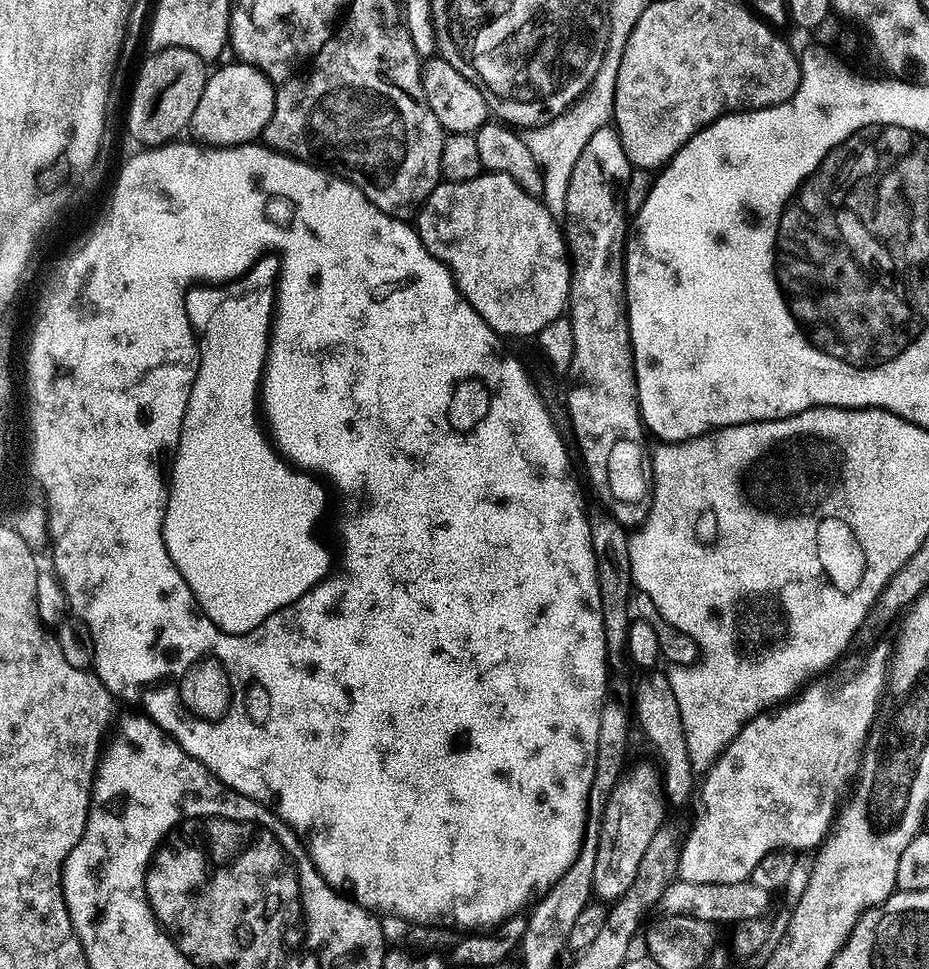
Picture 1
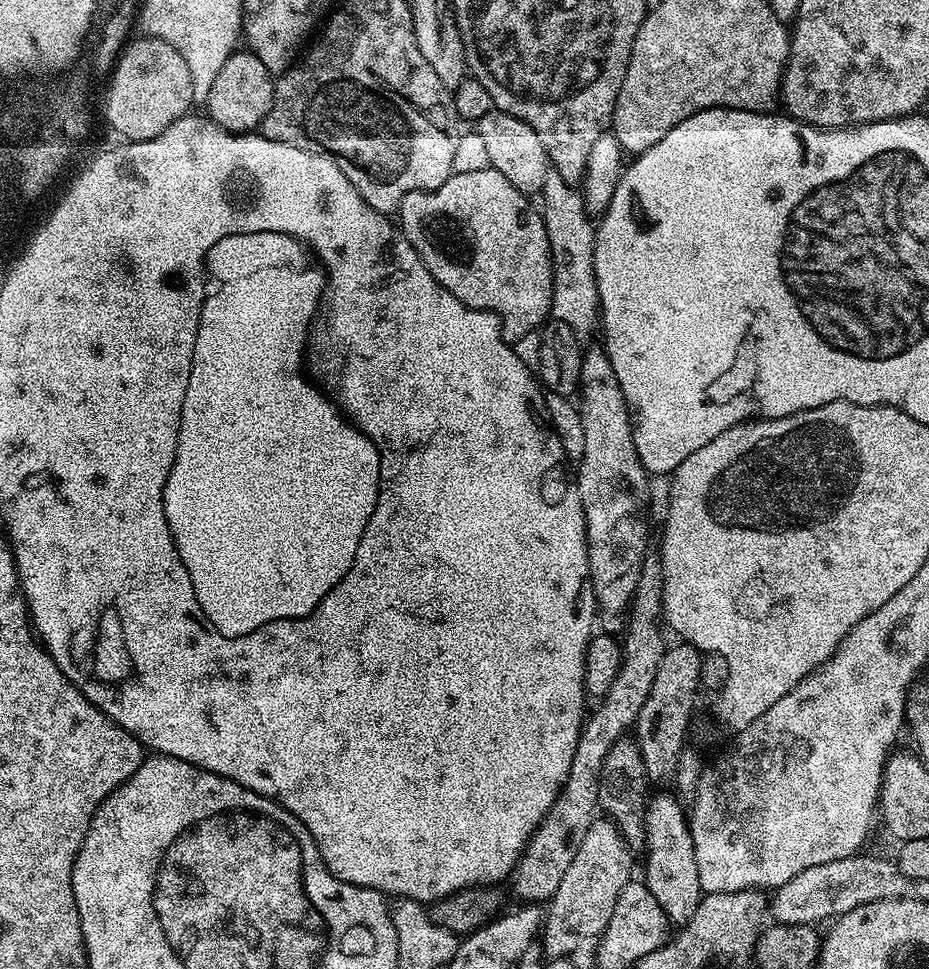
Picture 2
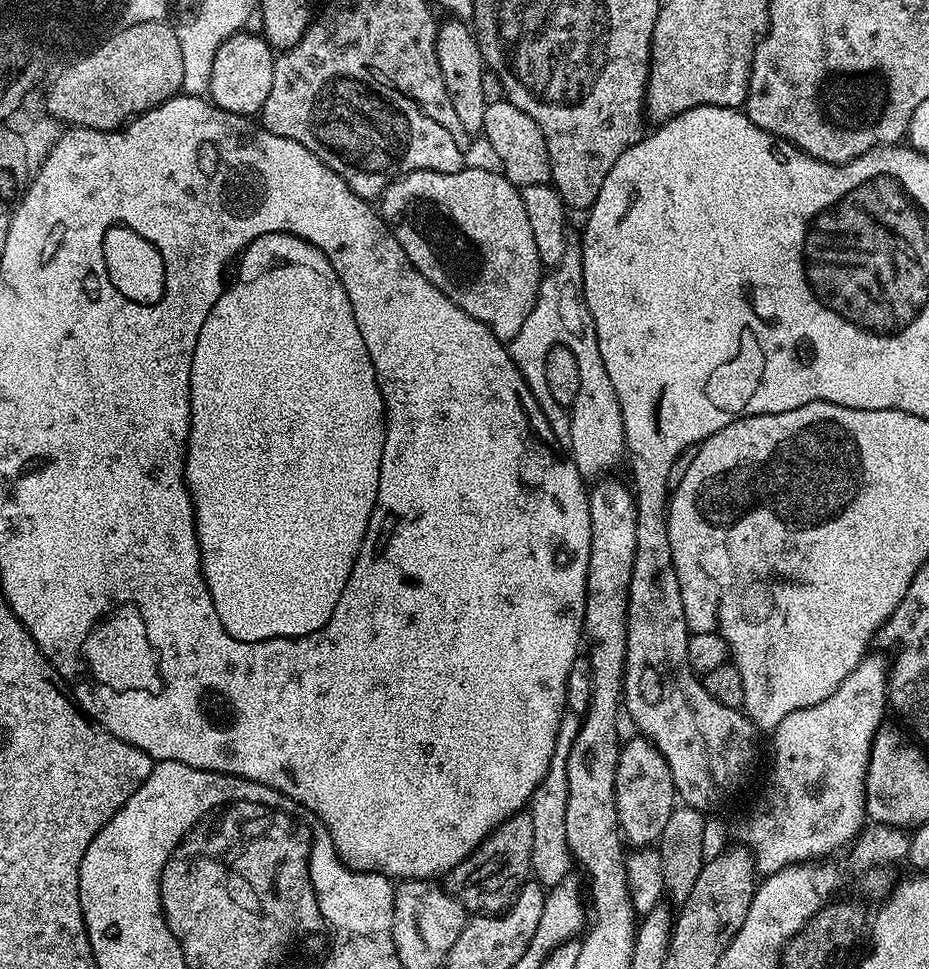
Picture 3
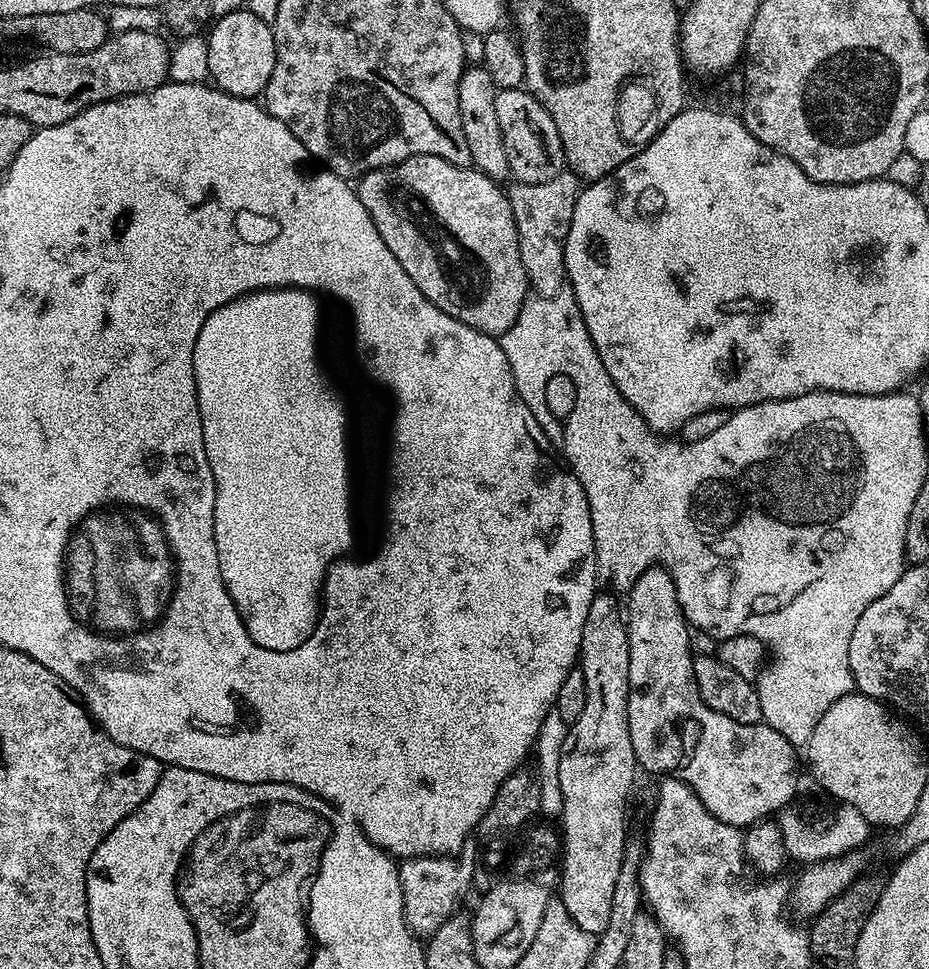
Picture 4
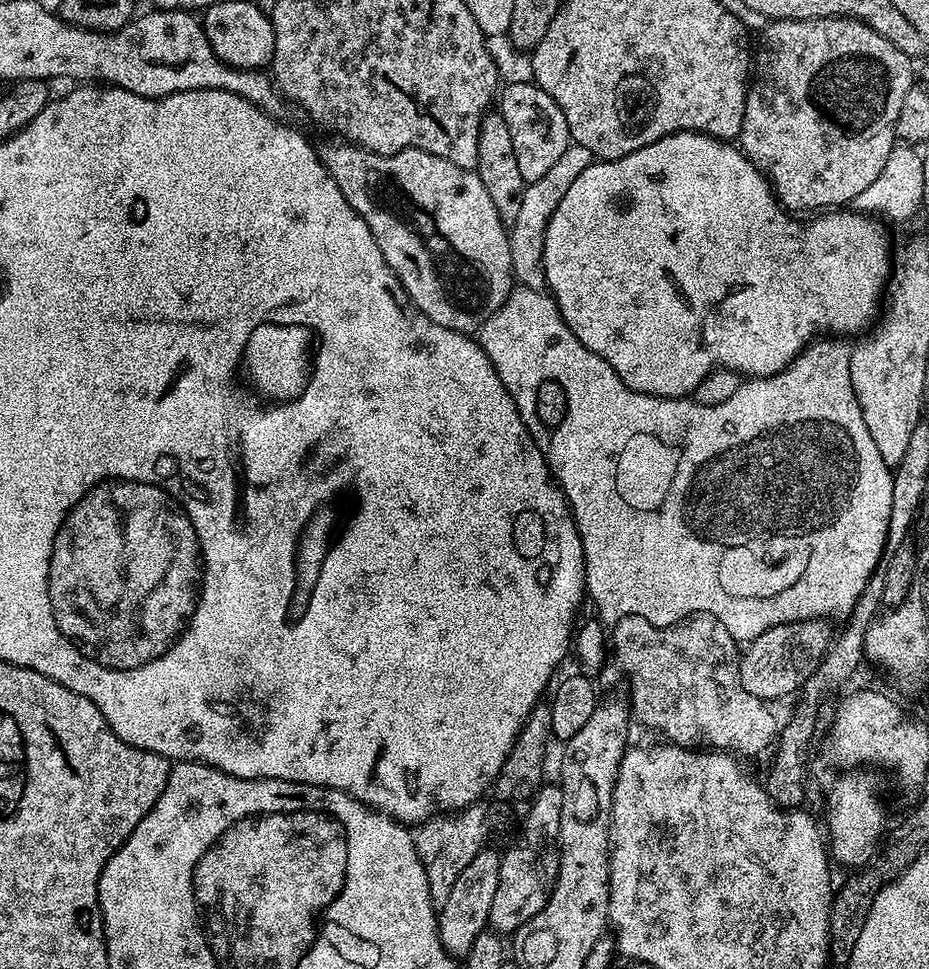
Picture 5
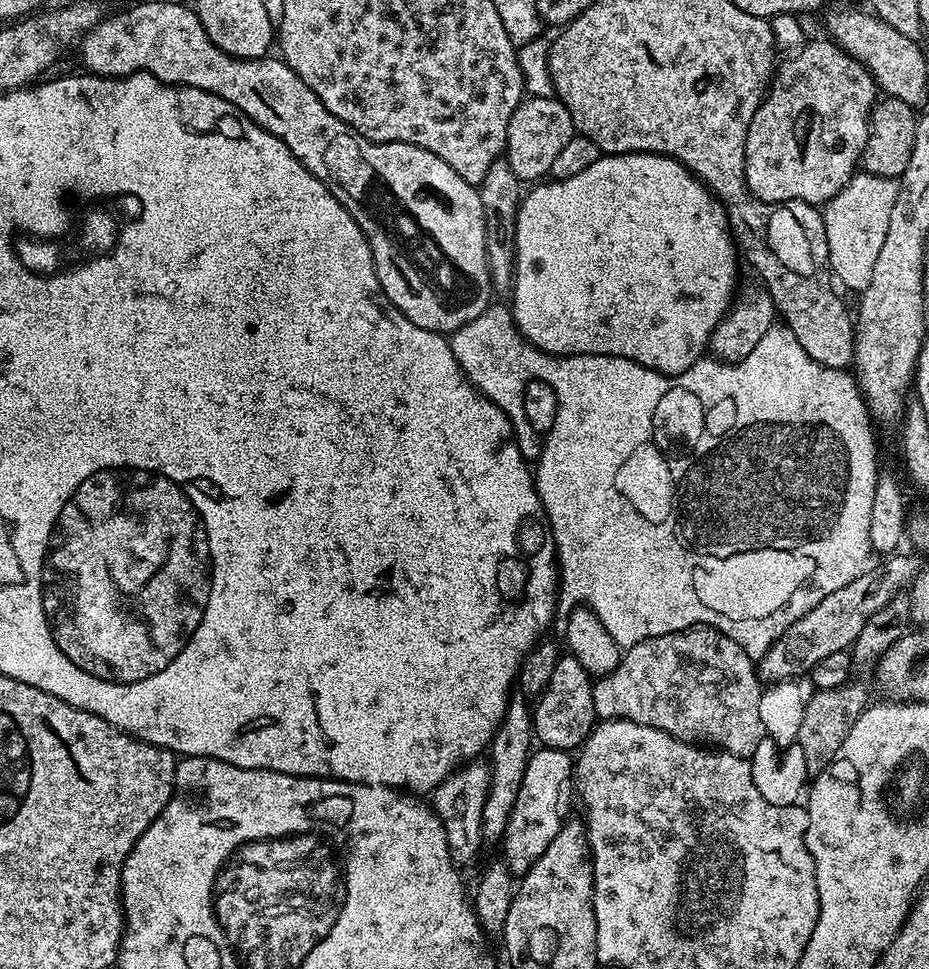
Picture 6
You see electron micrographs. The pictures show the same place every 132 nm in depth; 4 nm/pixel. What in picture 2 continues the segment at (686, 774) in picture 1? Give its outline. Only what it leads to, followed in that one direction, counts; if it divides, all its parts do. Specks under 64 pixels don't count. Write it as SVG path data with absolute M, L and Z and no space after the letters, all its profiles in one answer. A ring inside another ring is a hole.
M671 793L652 796L647 801L644 826L646 834L644 883L668 915L669 925L682 926L690 922L690 918L694 918L694 910L698 910L698 902L704 895L698 879L693 836L685 807Z

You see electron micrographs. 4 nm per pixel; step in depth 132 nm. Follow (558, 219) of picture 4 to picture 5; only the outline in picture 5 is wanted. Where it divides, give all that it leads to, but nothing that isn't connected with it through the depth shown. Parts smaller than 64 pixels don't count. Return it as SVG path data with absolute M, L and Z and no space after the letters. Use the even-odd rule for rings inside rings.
M571 143L565 153L558 158L556 165L549 169L545 177L534 183L525 185L518 215L509 225L508 241L510 242L510 258L512 273L515 281L524 288L538 290L547 289L545 282L544 264L542 260L542 250L545 246L546 226L549 225L550 218L553 217L554 210L562 202L563 195L570 188L570 183L574 182L578 175L582 174L586 167L594 162L593 154L584 146Z

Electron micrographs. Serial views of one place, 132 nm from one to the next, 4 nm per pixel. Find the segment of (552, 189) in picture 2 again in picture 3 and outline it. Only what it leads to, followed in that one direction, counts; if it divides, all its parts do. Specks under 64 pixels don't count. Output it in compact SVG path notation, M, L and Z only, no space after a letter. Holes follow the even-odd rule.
M572 242L567 245L562 260L541 279L532 312L526 322L522 322L522 330L518 330L511 343L548 344L552 348L563 346L578 358L578 394L570 409L572 417L568 420L568 440L572 443L570 455L581 476L596 478L603 473L600 472L603 468L612 468L619 460L621 463L626 445L620 403L598 350L594 322L581 288L583 283L580 246Z

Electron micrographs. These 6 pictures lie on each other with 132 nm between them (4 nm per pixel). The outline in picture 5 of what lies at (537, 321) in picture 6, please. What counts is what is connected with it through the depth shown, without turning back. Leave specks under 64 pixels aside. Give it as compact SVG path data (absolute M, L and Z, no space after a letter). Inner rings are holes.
M675 132L669 136L662 137L660 140L655 140L653 144L646 146L642 150L634 150L629 156L623 156L617 160L596 160L587 166L586 170L583 170L582 174L578 175L574 182L570 183L570 188L563 195L562 202L558 204L557 209L554 210L553 217L549 220L549 225L546 226L542 260L547 291L556 299L558 310L562 314L566 326L570 326L574 338L578 338L578 342L582 342L582 346L586 346L586 350L598 354L598 358L605 360L614 370L614 374L618 374L618 378L622 378L622 382L626 382L626 386L630 386L636 392L650 394L651 396L665 396L671 400L688 398L695 393L696 388L706 378L706 374L710 374L715 368L729 368L731 372L738 372L744 378L777 376L780 371L788 367L805 348L809 347L819 337L816 336L819 332L860 332L875 316L877 319L878 313L882 308L881 293L887 289L890 283L889 277L891 277L894 271L894 248L892 252L891 242L888 240L884 241L884 237L887 236L888 232L884 229L885 221L883 219L877 218L872 214L865 215L865 213L857 210L828 210L823 214L813 215L809 219L812 220L809 224L799 224L796 220L799 219L795 215L789 214L784 205L776 199L776 194L772 191L772 186L769 184L767 176L757 168L755 162L750 157L744 155L743 151L735 143L726 140L715 140L712 136L705 134L705 132Z

